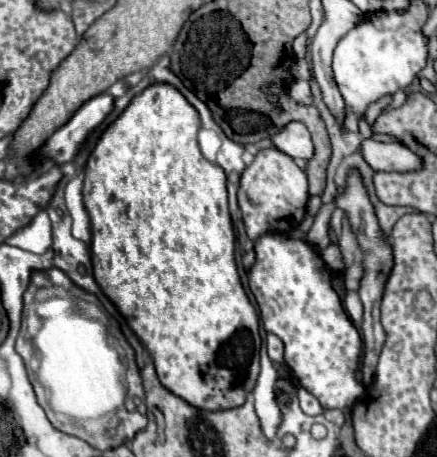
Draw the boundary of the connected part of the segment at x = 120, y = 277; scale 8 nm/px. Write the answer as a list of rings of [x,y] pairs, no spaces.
[[[157,82],[147,86],[141,94],[137,94],[129,106],[119,114],[115,122],[107,126],[107,130],[99,136],[95,148],[91,150],[85,166],[85,182],[83,182],[83,200],[85,208],[91,218],[91,258],[93,258],[93,274],[105,296],[119,308],[119,312],[129,320],[131,330],[139,336],[139,340],[147,346],[149,354],[153,356],[157,376],[161,384],[171,390],[173,394],[181,396],[195,408],[235,408],[245,402],[245,394],[249,394],[259,376],[259,316],[249,302],[235,264],[235,232],[229,216],[227,206],[227,186],[225,186],[225,172],[221,166],[209,162],[197,144],[197,132],[201,128],[199,112],[187,102],[187,98],[167,82]]]

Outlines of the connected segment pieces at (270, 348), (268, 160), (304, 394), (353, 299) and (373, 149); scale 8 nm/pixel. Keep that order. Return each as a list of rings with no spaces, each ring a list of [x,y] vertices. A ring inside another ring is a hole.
[[[275,334],[267,336],[267,354],[275,364],[283,362],[283,342]]]
[[[277,148],[261,150],[241,174],[241,186],[237,198],[247,236],[251,240],[257,240],[265,232],[289,232],[305,216],[309,200],[307,176],[285,152]]]
[[[299,386],[297,398],[299,398],[301,410],[303,410],[305,414],[309,414],[309,416],[317,416],[317,414],[323,414],[323,408],[321,408],[319,400],[317,400],[313,394],[309,394],[305,388],[301,388],[301,386]]]
[[[347,292],[345,310],[347,310],[349,318],[353,320],[353,324],[359,328],[361,326],[361,316],[363,316],[363,306],[361,306],[361,300],[359,300],[357,292]]]
[[[363,138],[359,144],[359,154],[375,172],[409,172],[421,166],[419,156],[399,142]]]

